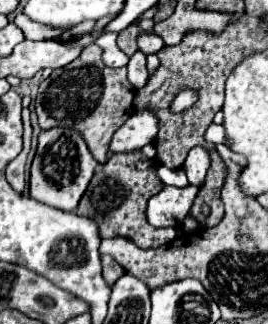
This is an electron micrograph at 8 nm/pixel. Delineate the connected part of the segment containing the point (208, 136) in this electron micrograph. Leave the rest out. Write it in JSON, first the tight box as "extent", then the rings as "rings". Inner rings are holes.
{"extent":[204,123,227,146],"rings":[[[215,123],[210,124],[205,132],[204,138],[207,142],[214,144],[224,144],[227,146],[227,138],[225,137],[225,129],[222,125]]]}

